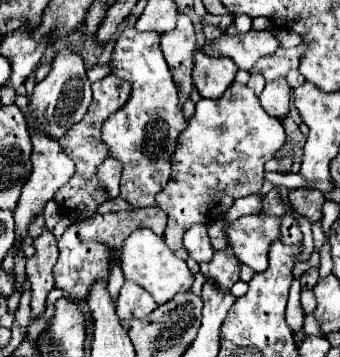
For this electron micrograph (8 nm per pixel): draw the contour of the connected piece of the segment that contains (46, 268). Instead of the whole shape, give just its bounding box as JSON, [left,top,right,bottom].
[27,227,59,317]

